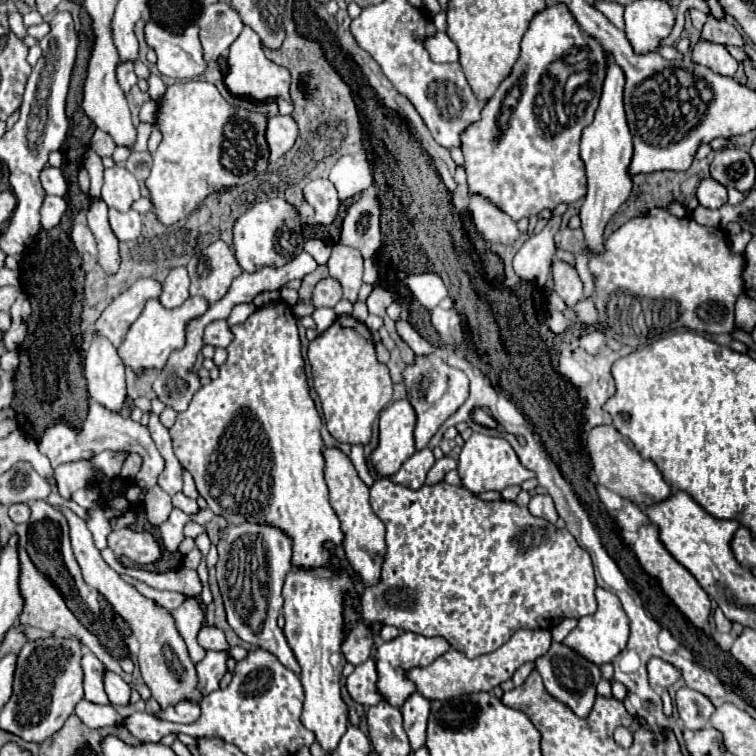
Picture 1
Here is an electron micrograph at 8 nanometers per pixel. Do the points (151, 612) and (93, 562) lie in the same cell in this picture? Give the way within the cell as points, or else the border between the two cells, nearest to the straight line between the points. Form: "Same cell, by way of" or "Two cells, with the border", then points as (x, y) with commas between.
Same cell, by way of (114, 599)

